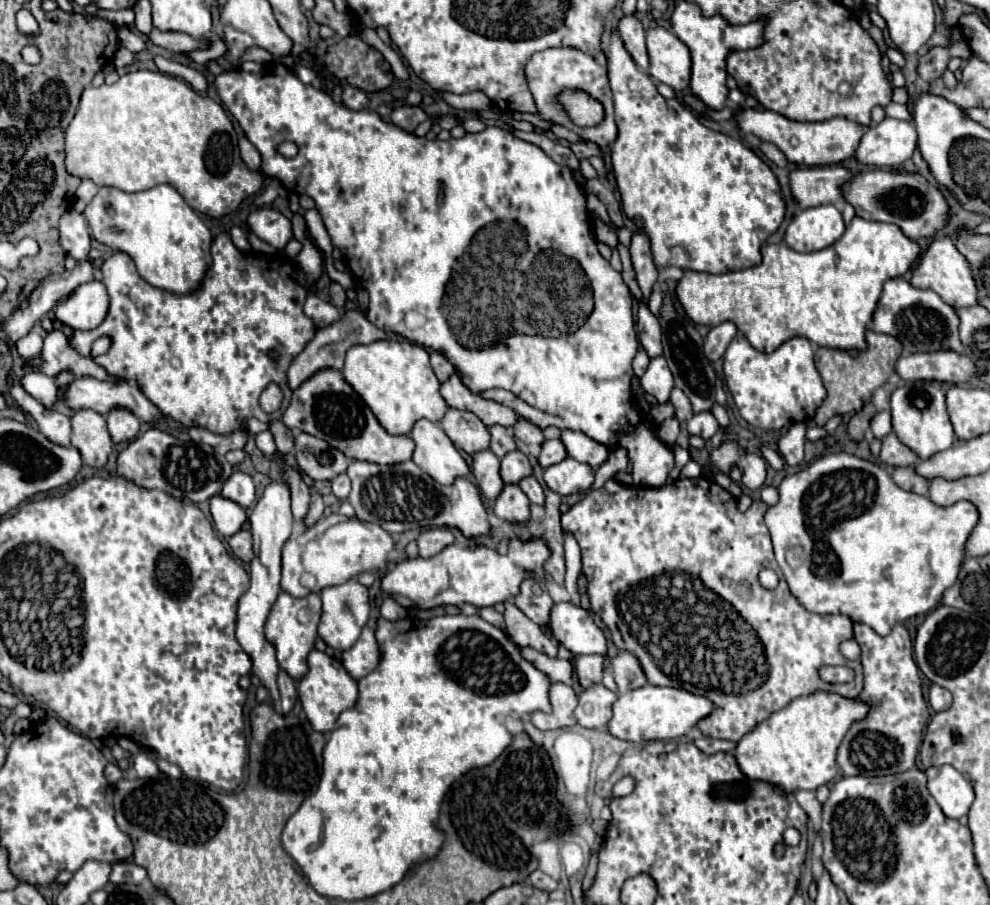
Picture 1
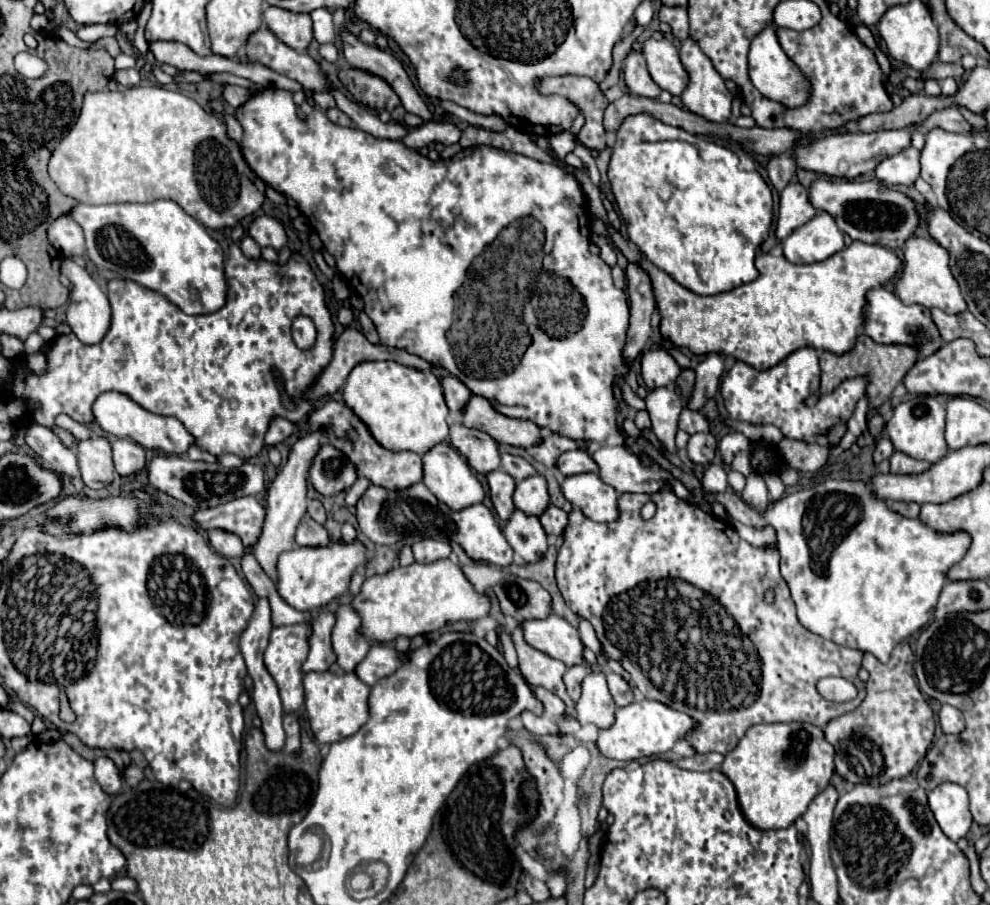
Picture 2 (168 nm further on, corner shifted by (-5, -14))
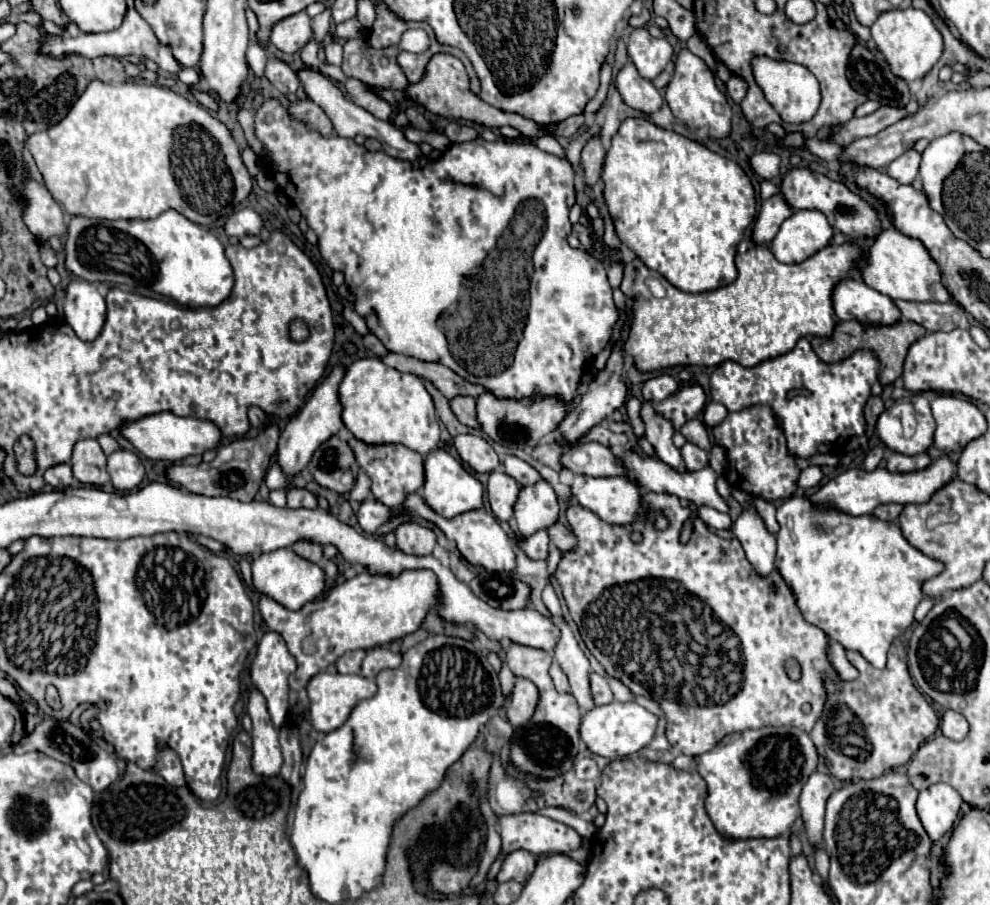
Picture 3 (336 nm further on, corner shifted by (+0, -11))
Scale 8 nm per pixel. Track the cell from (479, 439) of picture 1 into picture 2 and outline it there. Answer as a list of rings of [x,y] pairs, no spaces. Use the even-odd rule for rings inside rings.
[[[457,423],[451,427],[449,441],[467,459],[469,467],[475,469],[477,473],[485,475],[501,467],[501,455],[497,443],[485,431],[469,429]]]

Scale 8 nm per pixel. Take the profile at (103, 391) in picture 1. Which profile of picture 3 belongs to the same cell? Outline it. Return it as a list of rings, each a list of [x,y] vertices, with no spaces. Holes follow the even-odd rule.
[[[158,412],[138,420],[128,420],[120,426],[120,432],[146,458],[168,460],[168,462],[178,462],[190,454],[204,454],[206,450],[216,448],[216,444],[220,442],[220,430],[212,422],[198,420],[198,418],[180,418],[174,416],[172,412]]]

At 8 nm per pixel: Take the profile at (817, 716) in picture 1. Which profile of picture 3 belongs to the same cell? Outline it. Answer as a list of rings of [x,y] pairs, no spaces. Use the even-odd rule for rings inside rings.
[[[766,726],[730,734],[706,754],[696,756],[696,770],[708,784],[706,810],[726,838],[774,838],[800,816],[798,796],[818,766],[818,750],[810,736],[794,726]]]

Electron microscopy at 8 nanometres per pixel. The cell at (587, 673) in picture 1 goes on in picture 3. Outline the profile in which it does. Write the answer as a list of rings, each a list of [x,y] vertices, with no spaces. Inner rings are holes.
[[[558,662],[552,664],[552,668],[550,668],[550,676],[552,676],[554,686],[556,686],[558,692],[570,692],[570,684],[568,684],[566,674],[562,672],[562,668],[558,668]]]

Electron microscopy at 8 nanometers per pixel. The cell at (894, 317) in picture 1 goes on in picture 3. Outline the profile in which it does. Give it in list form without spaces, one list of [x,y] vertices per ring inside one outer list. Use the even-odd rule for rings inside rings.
[[[846,278],[832,292],[838,320],[858,320],[860,324],[896,324],[902,312],[892,298],[876,292],[862,280]]]

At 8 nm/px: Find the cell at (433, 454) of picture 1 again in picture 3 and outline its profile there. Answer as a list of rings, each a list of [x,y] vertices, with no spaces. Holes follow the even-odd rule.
[[[436,448],[434,452],[430,452],[426,458],[424,458],[424,500],[426,504],[436,510],[438,514],[446,516],[446,518],[452,518],[456,514],[462,514],[462,512],[468,512],[468,510],[476,510],[476,508],[482,508],[482,484],[464,470],[464,466],[446,450],[442,448]]]

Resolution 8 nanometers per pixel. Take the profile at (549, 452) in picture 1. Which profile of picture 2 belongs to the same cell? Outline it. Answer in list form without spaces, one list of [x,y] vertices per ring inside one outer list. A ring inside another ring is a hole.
[[[585,449],[565,451],[557,461],[557,469],[563,475],[579,475],[579,473],[597,473],[599,471],[597,463]]]

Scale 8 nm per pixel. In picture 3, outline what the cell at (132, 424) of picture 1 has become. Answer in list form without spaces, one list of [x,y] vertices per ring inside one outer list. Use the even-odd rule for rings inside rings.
[[[116,450],[108,456],[108,474],[116,490],[132,490],[144,478],[144,464],[132,450]]]

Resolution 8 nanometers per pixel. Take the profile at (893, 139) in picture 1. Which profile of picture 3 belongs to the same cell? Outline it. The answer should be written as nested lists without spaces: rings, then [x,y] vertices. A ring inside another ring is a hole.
[[[906,150],[902,156],[898,156],[894,162],[888,164],[886,174],[896,178],[900,184],[912,184],[918,176],[920,166],[920,154],[916,150]]]

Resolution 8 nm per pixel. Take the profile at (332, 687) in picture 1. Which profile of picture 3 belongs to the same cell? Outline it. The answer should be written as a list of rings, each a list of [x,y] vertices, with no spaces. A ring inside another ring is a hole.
[[[320,672],[316,674],[310,682],[308,682],[308,698],[310,698],[310,718],[312,718],[312,726],[318,732],[332,732],[334,728],[340,728],[350,712],[354,710],[354,706],[362,700],[372,698],[376,692],[376,684],[364,676],[358,674],[328,674],[328,672]]]

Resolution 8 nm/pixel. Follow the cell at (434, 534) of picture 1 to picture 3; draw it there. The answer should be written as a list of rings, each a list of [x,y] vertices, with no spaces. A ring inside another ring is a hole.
[[[406,522],[398,526],[394,534],[398,548],[412,556],[428,556],[436,546],[436,534],[430,528],[424,528],[416,522]]]

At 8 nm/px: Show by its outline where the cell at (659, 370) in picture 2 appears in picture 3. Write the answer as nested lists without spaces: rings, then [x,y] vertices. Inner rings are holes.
[[[660,374],[660,376],[654,376],[644,382],[642,396],[644,396],[644,400],[658,404],[664,398],[668,398],[670,394],[674,394],[676,390],[678,390],[678,382],[670,374]]]

